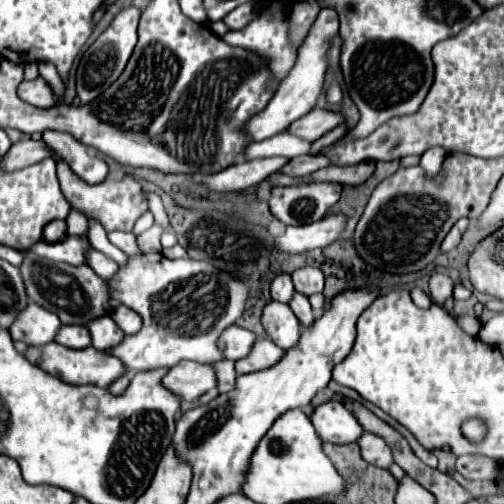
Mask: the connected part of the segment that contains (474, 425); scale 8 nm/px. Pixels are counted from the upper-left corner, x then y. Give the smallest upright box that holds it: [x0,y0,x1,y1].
[462,420,486,442]

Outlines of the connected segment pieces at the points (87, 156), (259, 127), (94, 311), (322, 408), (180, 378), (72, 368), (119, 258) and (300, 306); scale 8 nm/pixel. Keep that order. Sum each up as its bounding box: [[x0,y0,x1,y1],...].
[[42,130,108,184],[246,8,338,142],[20,254,108,324],[310,400,364,444],[162,361,216,402],[26,342,126,388],[88,218,128,266],[288,292,314,326]]

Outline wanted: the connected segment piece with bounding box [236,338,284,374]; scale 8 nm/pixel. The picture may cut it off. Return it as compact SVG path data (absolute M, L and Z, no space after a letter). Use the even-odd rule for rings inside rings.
M270 338L256 340L254 342L254 350L250 350L250 354L246 358L236 362L236 370L238 370L238 374L264 370L264 368L274 366L282 356L284 356L284 350L274 346L274 342Z

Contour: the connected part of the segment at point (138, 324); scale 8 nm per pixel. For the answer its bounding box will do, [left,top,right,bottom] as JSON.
[110,306,142,334]

